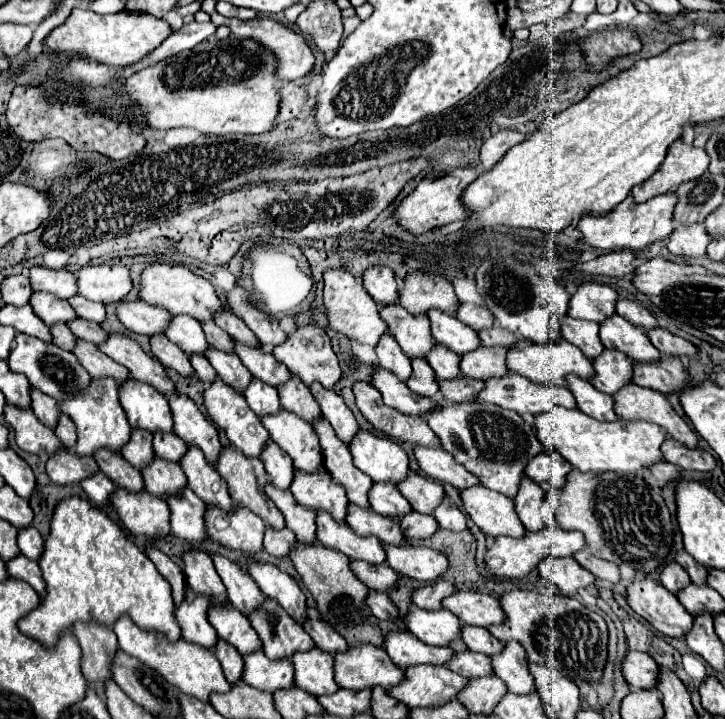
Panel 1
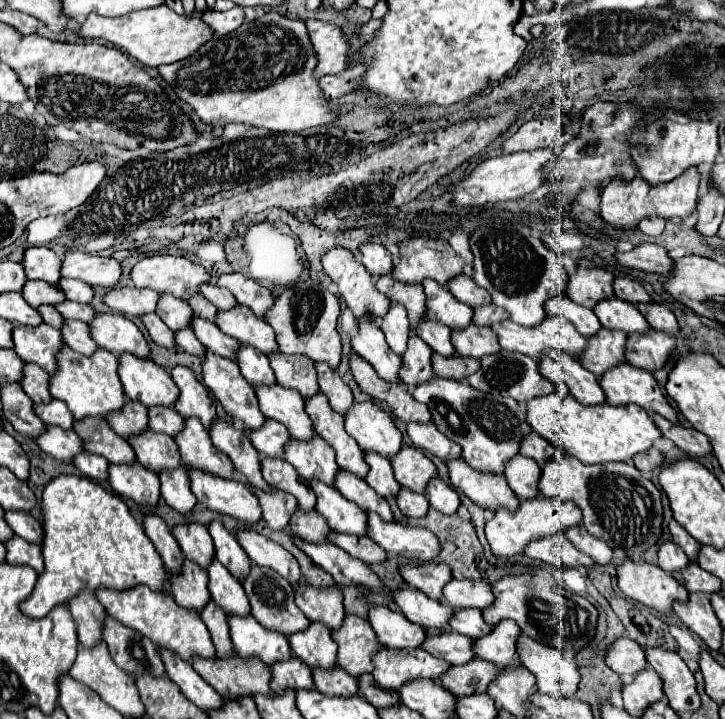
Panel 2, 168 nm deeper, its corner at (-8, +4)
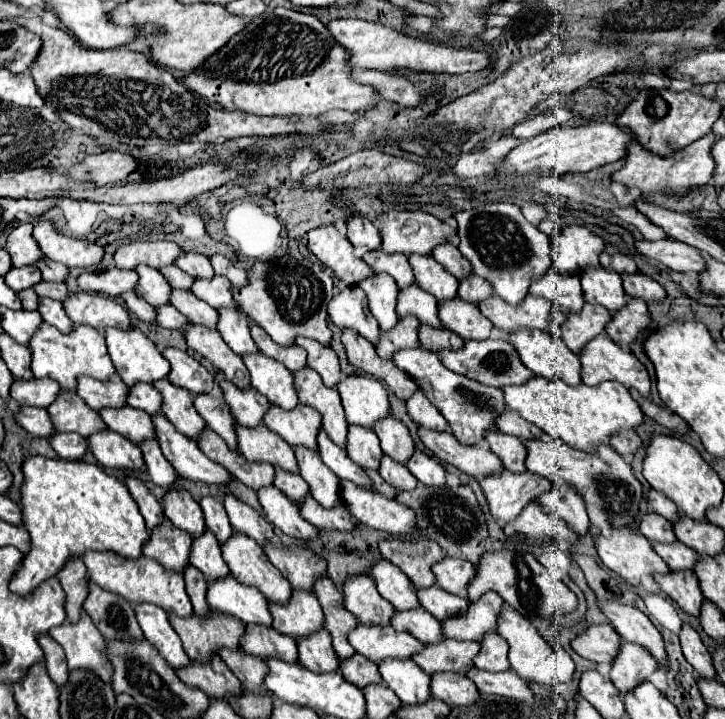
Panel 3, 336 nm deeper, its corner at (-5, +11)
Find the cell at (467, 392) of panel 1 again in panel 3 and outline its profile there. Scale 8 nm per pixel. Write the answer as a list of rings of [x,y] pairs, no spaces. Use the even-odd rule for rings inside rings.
[[[421,325],[419,327],[419,341],[421,341],[423,349],[429,349],[433,353],[439,353],[441,349],[457,351],[463,347],[463,339],[445,327],[433,329],[429,325]]]

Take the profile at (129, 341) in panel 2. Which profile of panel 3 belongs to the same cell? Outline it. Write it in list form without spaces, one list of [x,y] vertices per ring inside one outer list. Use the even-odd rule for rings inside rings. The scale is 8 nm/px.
[[[85,291],[71,293],[63,307],[75,325],[89,325],[97,331],[105,331],[109,327],[131,329],[127,309],[119,305],[119,301],[103,295],[93,295]]]

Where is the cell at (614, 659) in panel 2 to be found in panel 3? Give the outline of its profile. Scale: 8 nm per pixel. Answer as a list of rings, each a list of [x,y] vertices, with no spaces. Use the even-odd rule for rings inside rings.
[[[609,623],[591,625],[571,641],[571,647],[589,661],[611,665],[613,657],[617,657],[617,649],[621,647],[621,637],[617,637],[617,631]]]

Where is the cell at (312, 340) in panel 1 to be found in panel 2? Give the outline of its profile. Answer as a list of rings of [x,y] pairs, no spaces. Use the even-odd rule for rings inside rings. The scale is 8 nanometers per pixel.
[[[300,280],[292,288],[286,288],[274,298],[272,308],[266,312],[266,322],[274,328],[276,342],[284,354],[306,354],[314,362],[326,362],[330,368],[340,364],[340,334],[336,330],[336,320],[340,316],[338,298],[312,280]]]

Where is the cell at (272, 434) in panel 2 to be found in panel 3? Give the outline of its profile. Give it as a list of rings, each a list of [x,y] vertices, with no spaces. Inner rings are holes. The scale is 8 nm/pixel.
[[[217,377],[217,381],[225,393],[225,401],[227,401],[235,421],[243,427],[259,427],[263,423],[263,417],[269,411],[271,403],[255,389],[241,391],[221,377]]]

